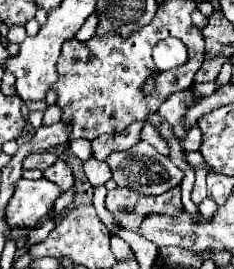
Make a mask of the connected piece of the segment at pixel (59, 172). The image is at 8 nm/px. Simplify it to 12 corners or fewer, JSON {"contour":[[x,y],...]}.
{"contour":[[57,160],[43,170],[47,180],[59,184],[61,190],[73,186],[73,174],[67,162]]}

